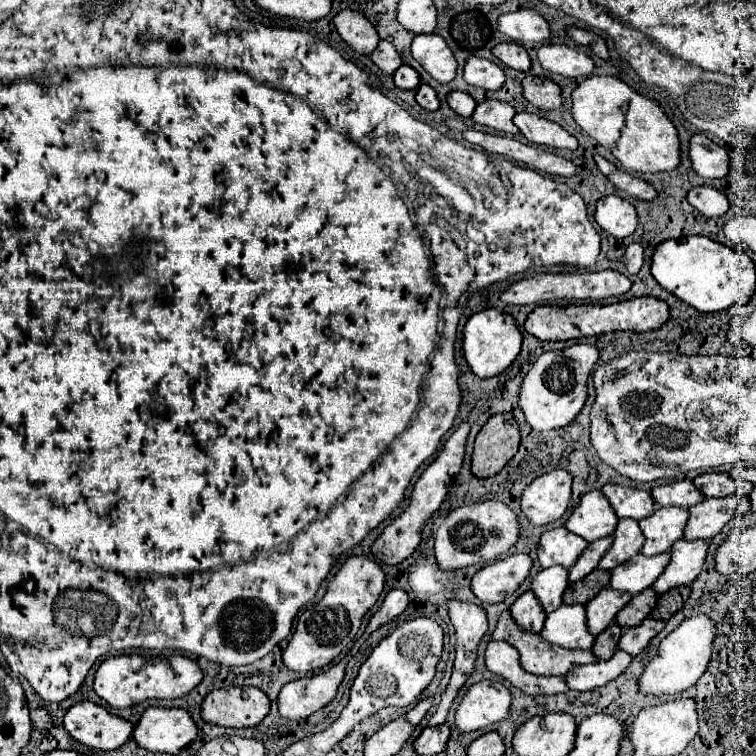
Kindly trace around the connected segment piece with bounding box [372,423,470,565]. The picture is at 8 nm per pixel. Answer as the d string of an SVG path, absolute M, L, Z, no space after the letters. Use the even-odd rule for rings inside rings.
M462 423L446 441L442 453L434 459L434 463L422 473L422 477L418 479L418 483L414 485L412 497L408 507L404 509L404 513L394 519L384 531L382 535L374 541L372 545L372 553L376 555L378 561L382 563L390 563L390 565L398 565L402 563L406 557L410 557L414 553L414 549L420 545L422 541L422 527L428 523L428 519L440 509L440 505L444 503L446 495L448 495L448 485L452 483L452 479L460 473L462 467L462 459L464 459L464 445L466 445L466 437L470 433L470 425Z

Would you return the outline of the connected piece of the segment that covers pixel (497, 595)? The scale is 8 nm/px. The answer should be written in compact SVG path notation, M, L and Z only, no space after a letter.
M524 553L510 555L502 561L486 565L472 577L472 593L482 603L502 603L530 575L532 559Z

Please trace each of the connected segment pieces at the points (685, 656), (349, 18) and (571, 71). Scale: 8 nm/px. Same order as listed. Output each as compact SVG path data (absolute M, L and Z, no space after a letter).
M698 613L690 619L686 619L680 627L676 627L660 643L658 655L646 665L646 669L640 677L640 683L638 683L642 693L662 697L662 695L676 695L676 693L682 693L684 689L692 687L704 675L704 671L710 663L714 637L716 637L716 623L708 615Z
M350 9L340 11L334 17L334 25L340 37L358 53L370 55L380 43L380 37L374 25L358 11L350 11Z
M542 45L538 49L538 61L546 71L570 79L588 77L594 69L594 61L586 53L568 45Z

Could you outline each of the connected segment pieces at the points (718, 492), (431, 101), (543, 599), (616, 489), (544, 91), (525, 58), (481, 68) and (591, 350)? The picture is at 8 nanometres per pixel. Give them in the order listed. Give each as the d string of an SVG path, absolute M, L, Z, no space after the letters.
M704 473L694 479L694 485L706 497L726 497L726 495L748 495L752 485L744 481L736 481L728 473Z
M422 83L422 85L418 87L416 101L418 101L420 107L424 107L424 109L428 109L428 111L436 111L436 109L440 109L440 101L438 101L436 91L434 91L430 85L426 85L426 83Z
M562 565L542 569L532 581L532 591L546 613L552 613L562 605L562 593L566 591L566 587L568 587L568 569Z
M604 485L602 493L608 497L618 517L630 517L640 521L654 513L654 499L648 491L622 485Z
M526 75L526 79L522 81L522 87L524 87L524 97L532 105L546 111L562 109L562 91L552 79Z
M500 43L494 47L494 55L506 65L516 71L530 71L530 55L520 43Z
M470 57L464 65L464 79L466 79L466 83L470 83L474 87L496 91L504 85L506 75L492 61L482 59L482 57Z
M578 343L560 351L542 353L528 375L522 381L520 389L520 407L526 415L526 421L536 431L560 429L570 425L588 399L588 373L596 365L600 349L596 345Z

